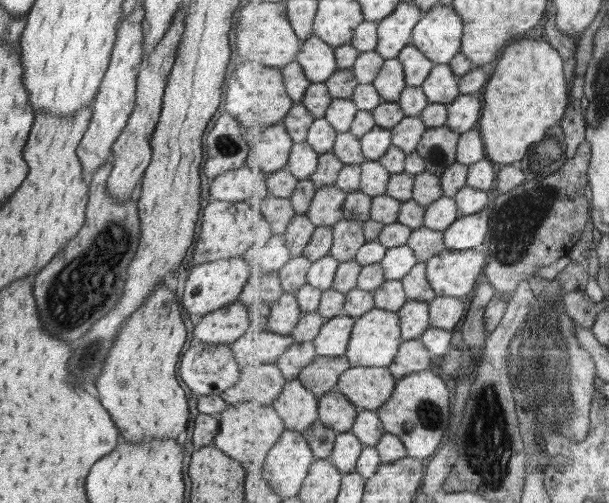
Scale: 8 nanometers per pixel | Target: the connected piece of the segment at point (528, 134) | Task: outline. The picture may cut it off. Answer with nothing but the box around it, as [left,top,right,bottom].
[479,38,574,164]

